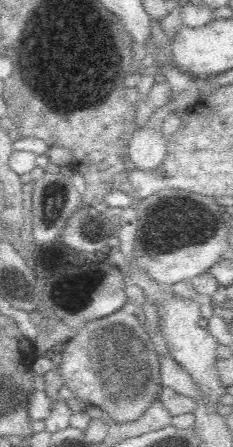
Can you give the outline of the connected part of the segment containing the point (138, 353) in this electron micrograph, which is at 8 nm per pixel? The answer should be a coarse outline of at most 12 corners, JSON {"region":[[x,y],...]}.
{"region":[[140,312],[88,321],[55,368],[109,422],[162,389]]}

